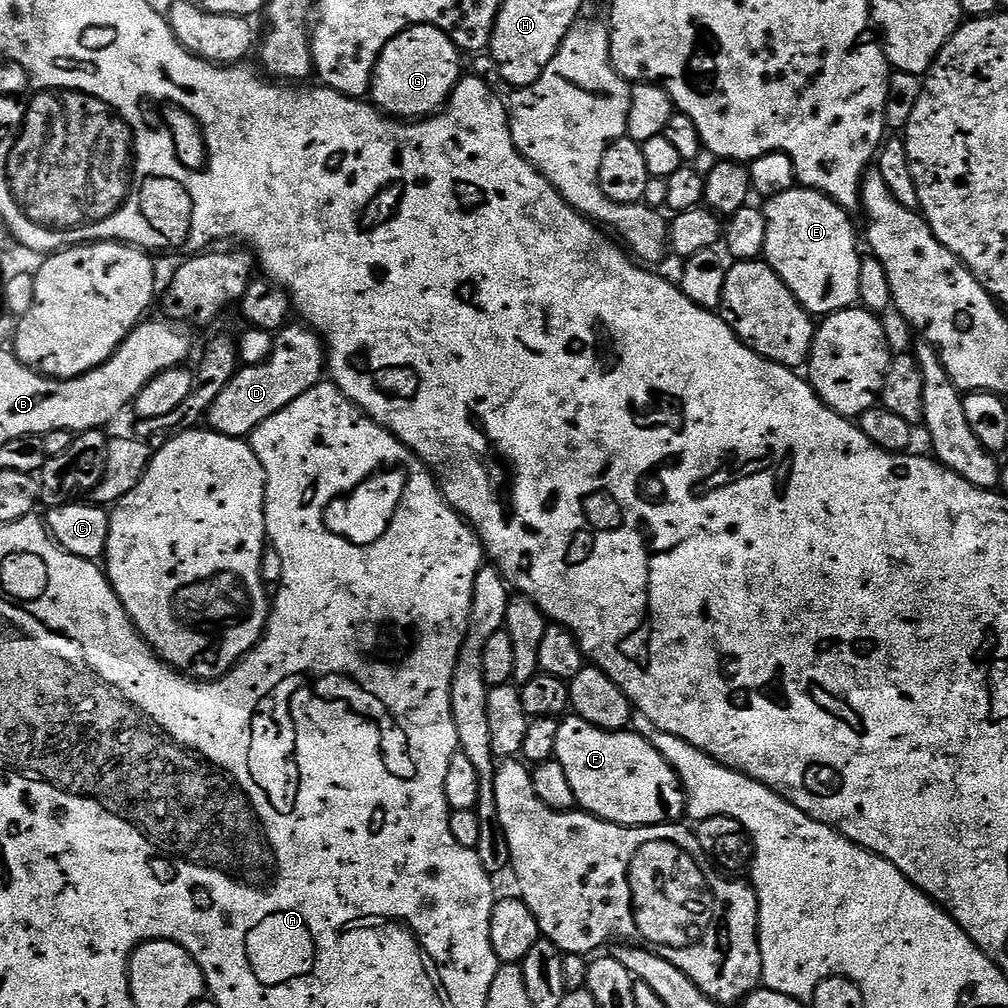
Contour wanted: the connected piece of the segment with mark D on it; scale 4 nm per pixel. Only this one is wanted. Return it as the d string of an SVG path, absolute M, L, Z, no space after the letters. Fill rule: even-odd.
M303 322L285 323L275 333L272 353L262 364L241 367L231 382L215 398L206 415L206 424L211 431L223 436L251 437L252 431L266 418L278 414L294 398L302 398L306 390L321 383L326 376L326 349L320 333Z

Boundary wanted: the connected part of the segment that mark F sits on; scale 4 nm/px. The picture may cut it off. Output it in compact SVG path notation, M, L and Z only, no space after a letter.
M568 714L560 720L558 746L554 757L566 770L566 778L574 790L577 805L589 816L596 816L611 824L621 824L624 828L647 828L650 824L667 824L685 819L684 787L675 770L642 738L631 730L607 732L580 716Z

